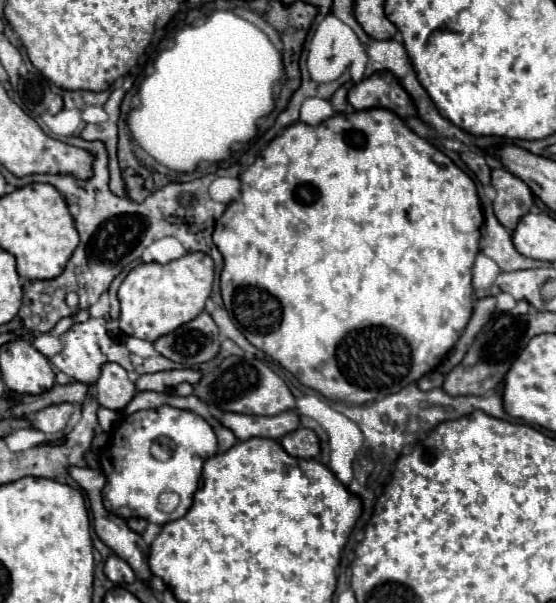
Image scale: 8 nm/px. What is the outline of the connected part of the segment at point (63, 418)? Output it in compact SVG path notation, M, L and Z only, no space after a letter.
M71 403L51 405L51 407L45 407L43 411L37 411L31 417L31 427L37 431L43 431L47 435L59 435L65 429L71 415L73 415Z

